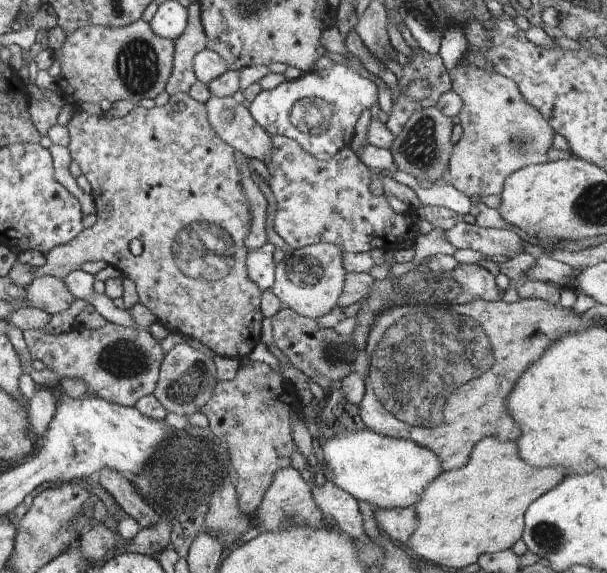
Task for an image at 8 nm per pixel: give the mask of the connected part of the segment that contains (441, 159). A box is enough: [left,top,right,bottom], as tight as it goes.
[389,106,453,187]

